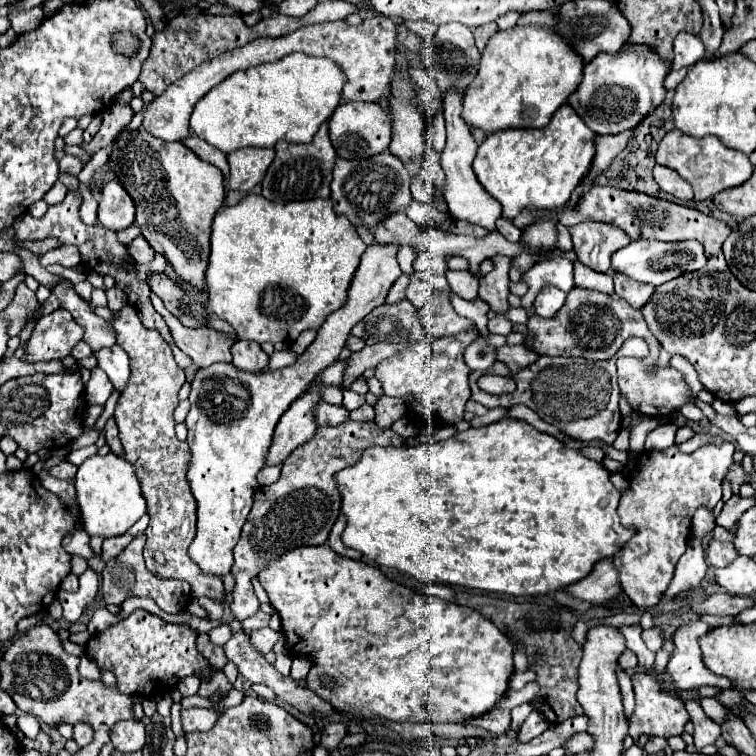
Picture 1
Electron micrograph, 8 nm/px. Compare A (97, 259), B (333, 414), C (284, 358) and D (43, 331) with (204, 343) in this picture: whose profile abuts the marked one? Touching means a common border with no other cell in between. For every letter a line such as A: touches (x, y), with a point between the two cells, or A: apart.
A: touches (169, 329)
B: apart
C: apart
D: apart

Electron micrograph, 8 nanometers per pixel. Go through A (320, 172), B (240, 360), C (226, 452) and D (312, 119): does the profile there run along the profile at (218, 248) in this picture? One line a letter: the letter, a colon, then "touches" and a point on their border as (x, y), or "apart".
A: touches (293, 200)
B: touches (250, 340)
C: touches (347, 290)
D: apart

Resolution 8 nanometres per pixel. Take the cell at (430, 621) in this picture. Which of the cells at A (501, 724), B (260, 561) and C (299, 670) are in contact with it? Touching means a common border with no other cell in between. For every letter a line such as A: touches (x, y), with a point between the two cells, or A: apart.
A: touches (483, 714)
B: touches (289, 550)
C: touches (307, 659)

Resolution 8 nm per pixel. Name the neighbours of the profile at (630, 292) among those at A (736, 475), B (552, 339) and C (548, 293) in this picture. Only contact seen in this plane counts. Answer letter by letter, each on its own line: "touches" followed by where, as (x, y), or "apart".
A: apart
B: touches (627, 302)
C: apart

